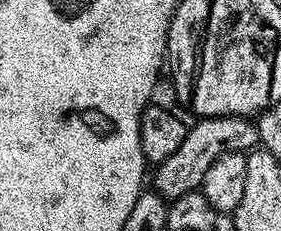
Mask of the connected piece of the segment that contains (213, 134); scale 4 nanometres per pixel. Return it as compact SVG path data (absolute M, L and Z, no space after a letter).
M220 115L203 117L199 123L191 123L185 141L181 141L181 149L173 153L173 157L165 157L165 161L154 168L154 190L164 199L170 201L190 191L202 188L205 173L209 173L209 165L230 151L250 152L259 143L258 126L246 115Z

